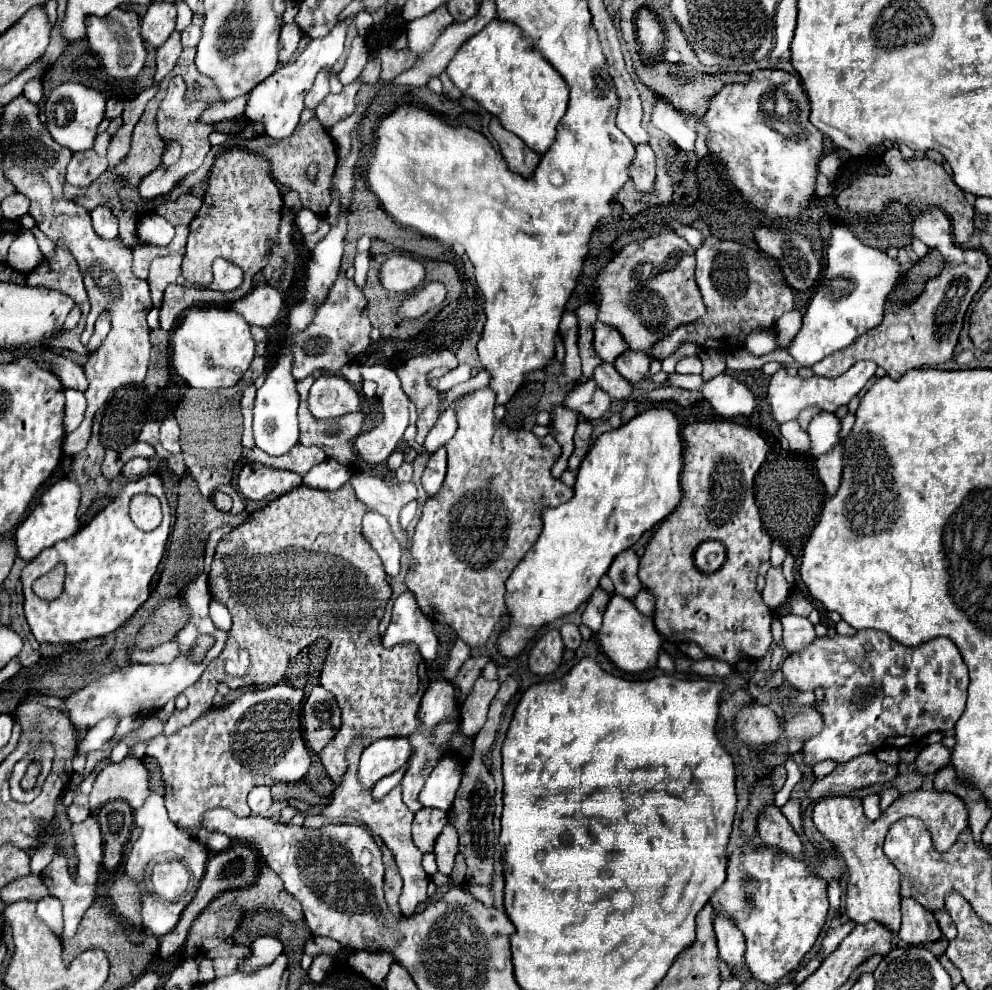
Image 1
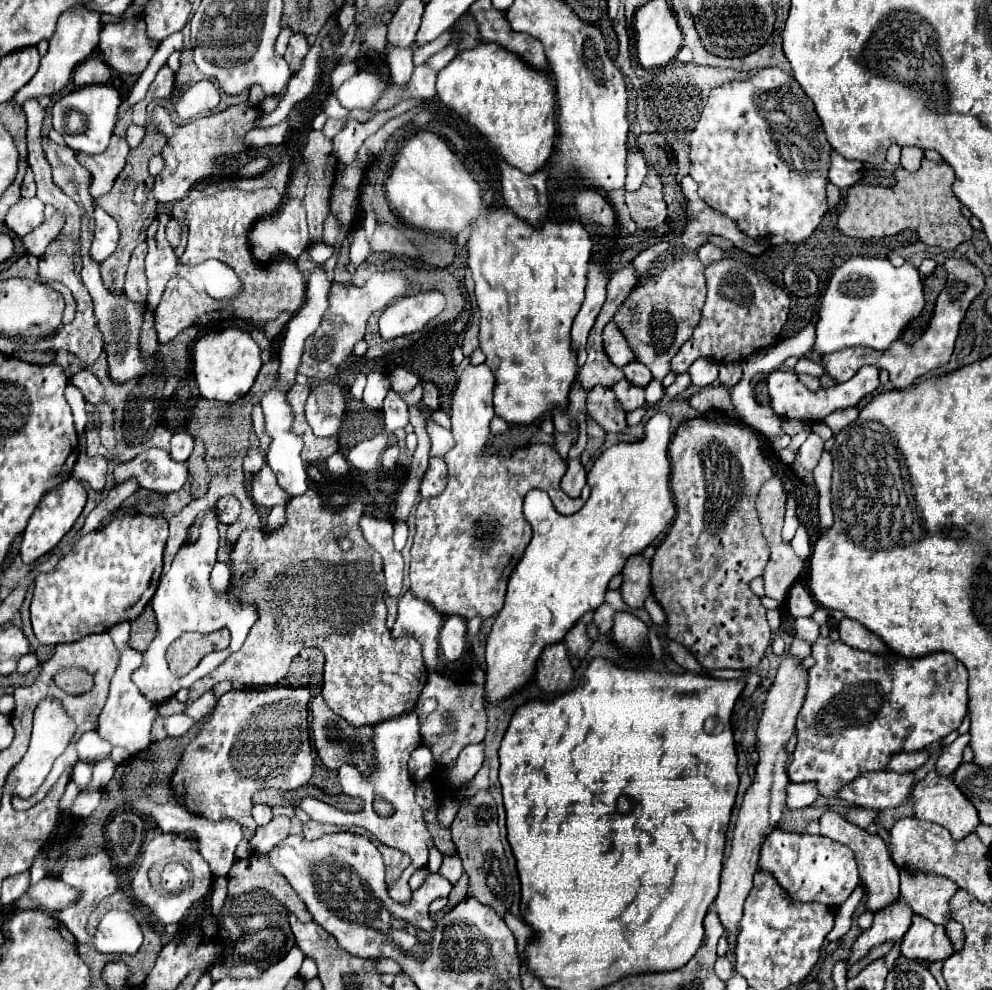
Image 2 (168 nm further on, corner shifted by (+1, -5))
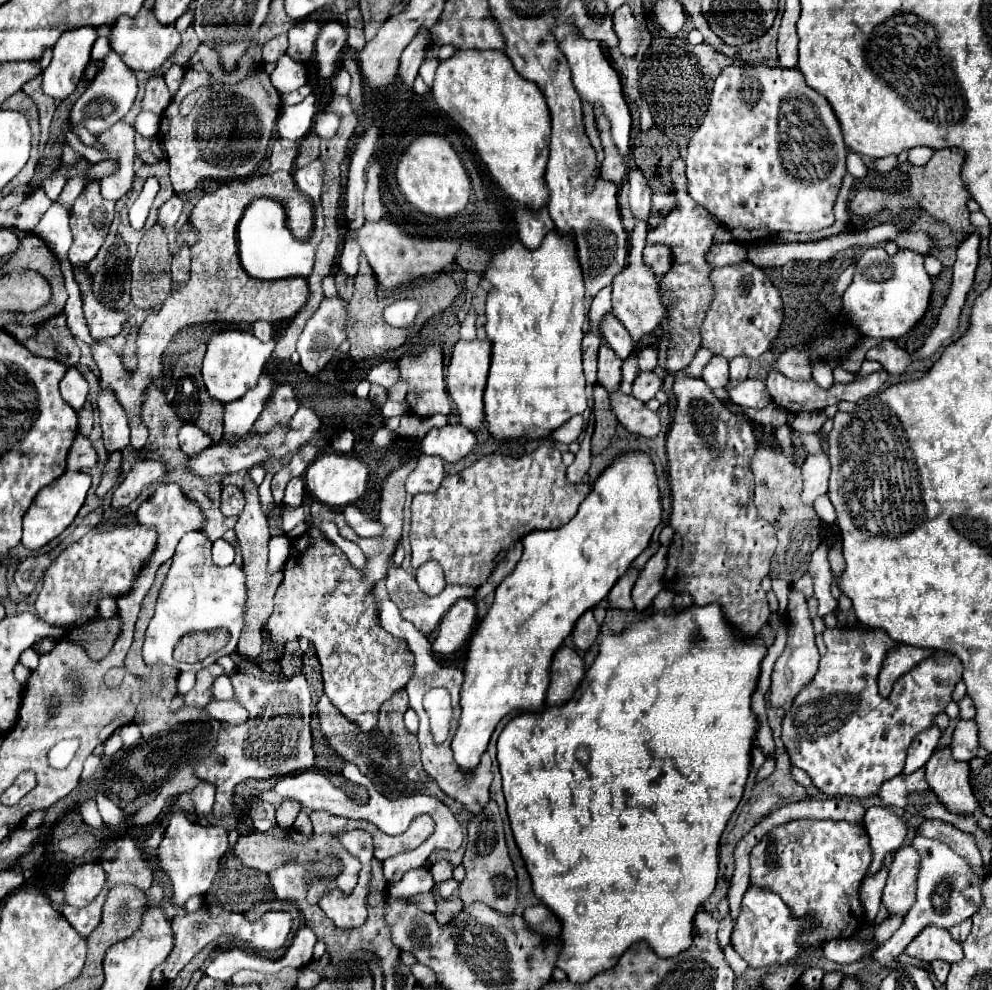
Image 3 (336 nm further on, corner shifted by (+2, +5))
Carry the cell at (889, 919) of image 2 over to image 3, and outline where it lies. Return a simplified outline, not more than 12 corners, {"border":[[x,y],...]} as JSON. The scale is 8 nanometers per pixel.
{"border":[[901,847],[891,863],[883,903],[907,915],[915,903],[919,853]]}

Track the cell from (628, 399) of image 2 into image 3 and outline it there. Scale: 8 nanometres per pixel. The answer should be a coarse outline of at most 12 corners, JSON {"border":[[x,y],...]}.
{"border":[[639,373],[633,397],[647,403],[657,395],[663,377]]}

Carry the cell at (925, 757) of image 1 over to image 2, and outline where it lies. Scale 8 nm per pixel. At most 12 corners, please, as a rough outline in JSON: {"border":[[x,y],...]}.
{"border":[[960,735],[942,749],[936,773],[950,777],[962,763],[962,751],[970,735]]}

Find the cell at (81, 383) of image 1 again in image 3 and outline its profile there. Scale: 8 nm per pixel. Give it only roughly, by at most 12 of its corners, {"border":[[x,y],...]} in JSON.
{"border":[[111,391],[99,393],[107,453],[129,445],[127,413]]}

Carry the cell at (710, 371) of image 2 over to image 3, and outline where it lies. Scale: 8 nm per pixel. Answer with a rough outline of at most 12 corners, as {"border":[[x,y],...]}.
{"border":[[715,355],[701,377],[711,389],[729,381],[729,361]]}

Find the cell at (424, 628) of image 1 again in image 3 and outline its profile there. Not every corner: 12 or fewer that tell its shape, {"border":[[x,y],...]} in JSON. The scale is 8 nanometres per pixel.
{"border":[[429,561],[417,569],[417,583],[427,595],[445,589],[439,563]]}

